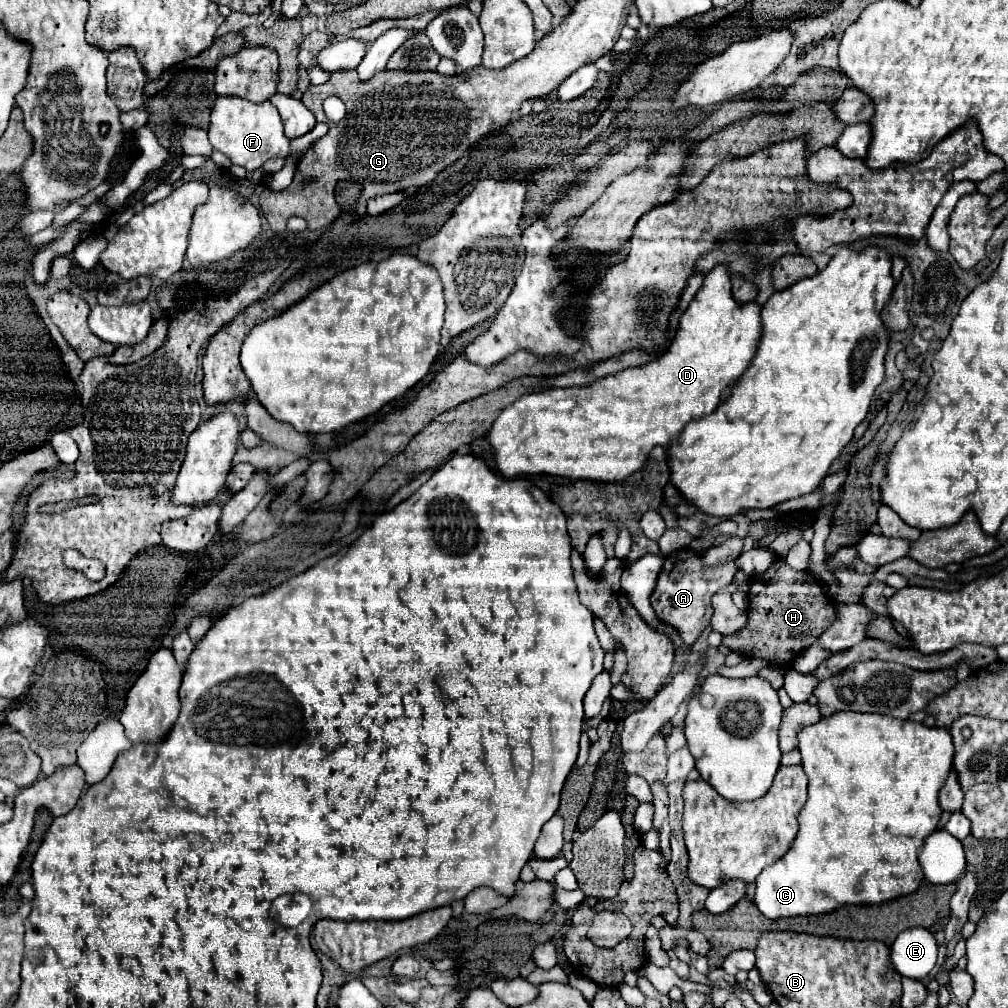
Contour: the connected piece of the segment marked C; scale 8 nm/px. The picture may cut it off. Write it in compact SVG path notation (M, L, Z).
M844 711L808 725L798 733L798 739L802 767L808 775L808 801L798 815L800 831L792 847L780 861L766 867L754 883L758 911L768 919L808 917L832 913L846 905L880 905L914 893L924 879L918 851L924 839L938 829L942 815L938 791L954 757L950 731L888 715Z

